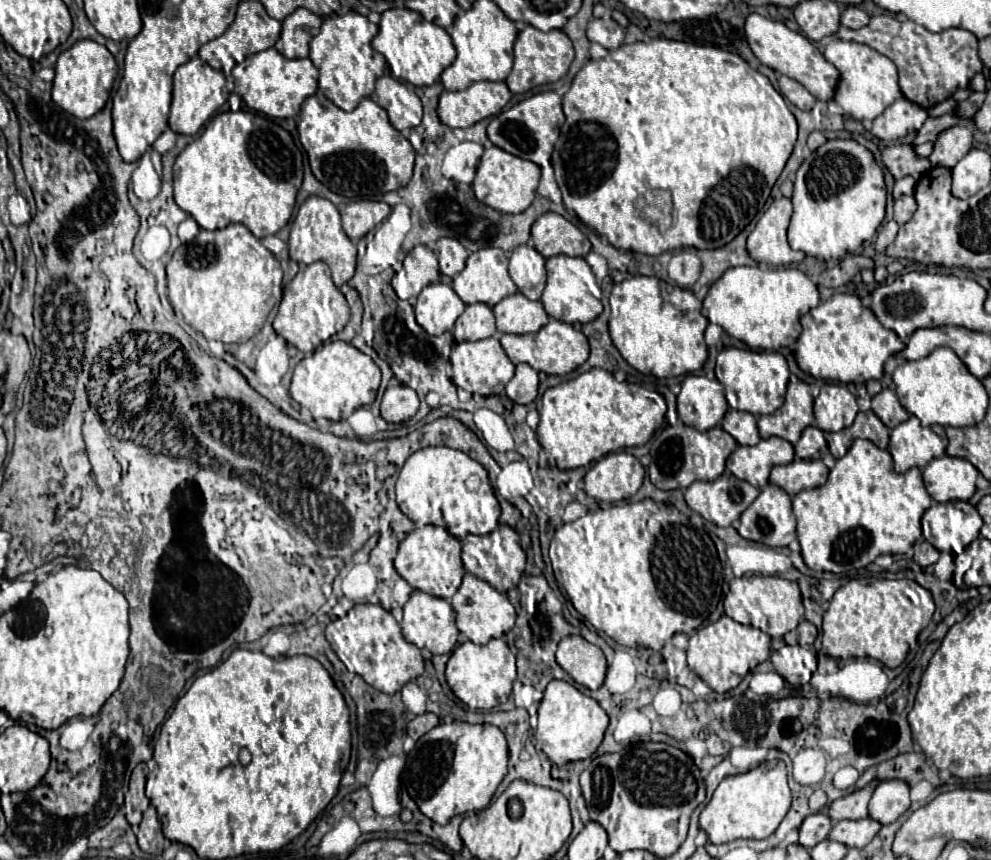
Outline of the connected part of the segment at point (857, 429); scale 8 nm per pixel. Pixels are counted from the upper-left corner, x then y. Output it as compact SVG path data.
M858 412L854 424L847 429L854 439L870 440L878 448L888 446L888 428L880 422L880 418L874 412Z

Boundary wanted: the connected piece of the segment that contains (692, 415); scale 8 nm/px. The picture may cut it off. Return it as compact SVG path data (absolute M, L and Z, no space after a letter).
M686 376L678 394L678 416L694 430L710 430L728 410L724 386L706 376Z

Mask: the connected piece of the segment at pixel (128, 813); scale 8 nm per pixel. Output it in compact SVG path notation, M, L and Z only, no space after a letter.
M139 763L132 770L123 805L126 819L132 826L140 824L144 811L150 806L150 800L145 794L146 778L146 763Z

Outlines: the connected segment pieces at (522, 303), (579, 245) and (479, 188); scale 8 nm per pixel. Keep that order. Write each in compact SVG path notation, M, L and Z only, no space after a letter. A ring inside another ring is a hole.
M520 292L500 300L492 312L496 316L496 330L502 334L538 332L550 320L542 302L532 302Z
M548 212L542 214L534 224L530 232L534 248L544 256L556 256L556 254L566 254L566 256L586 256L590 252L590 242L588 238L566 218L560 214Z
M490 146L484 150L480 158L476 178L472 182L472 190L478 202L484 202L486 206L492 206L494 210L504 214L520 214L532 204L538 180L540 180L540 168L534 162L516 158L500 150L498 146Z

